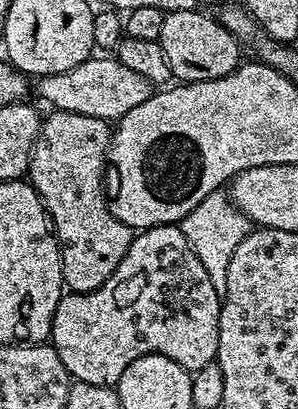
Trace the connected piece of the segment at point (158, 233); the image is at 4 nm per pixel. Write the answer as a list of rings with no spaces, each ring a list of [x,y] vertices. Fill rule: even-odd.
[[[175,224],[154,226],[132,237],[129,252],[125,252],[121,264],[117,264],[113,276],[109,276],[101,288],[88,294],[64,293],[53,316],[49,342],[72,379],[85,384],[114,387],[121,380],[121,372],[125,372],[133,360],[150,354],[169,356],[169,360],[177,360],[181,368],[194,372],[215,361],[220,305],[221,295],[213,288],[209,272],[205,272],[201,260],[197,260],[182,229]]]

